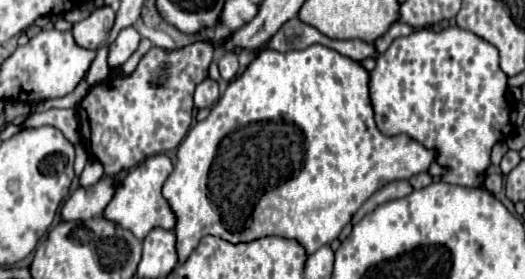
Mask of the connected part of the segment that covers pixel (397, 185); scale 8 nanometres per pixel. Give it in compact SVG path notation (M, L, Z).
M396 180L396 182L390 182L390 184L386 184L384 188L380 188L378 192L374 192L364 204L362 204L362 208L354 214L354 218L352 218L352 224L358 224L366 214L370 214L376 206L380 206L380 204L384 204L384 202L388 202L388 200L396 200L396 198L402 198L402 196L408 196L412 192L412 186L410 186L410 182L408 180Z

